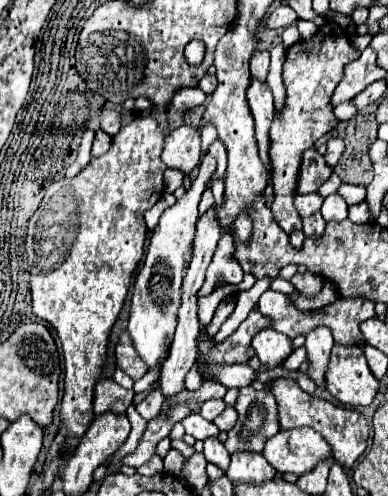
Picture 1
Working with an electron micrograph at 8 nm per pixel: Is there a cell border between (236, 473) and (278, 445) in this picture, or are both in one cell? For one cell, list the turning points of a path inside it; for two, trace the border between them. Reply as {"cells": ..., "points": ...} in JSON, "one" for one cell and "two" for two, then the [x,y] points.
{"cells":"two","points":[[262,453],[267,462],[278,472],[278,475]]}

